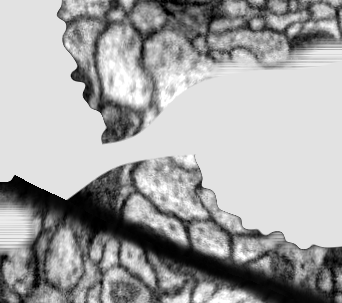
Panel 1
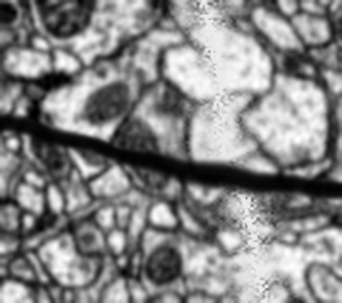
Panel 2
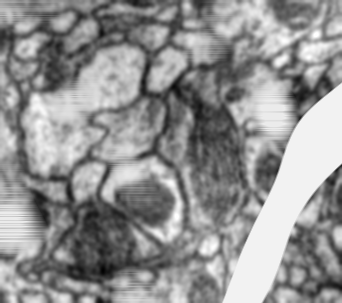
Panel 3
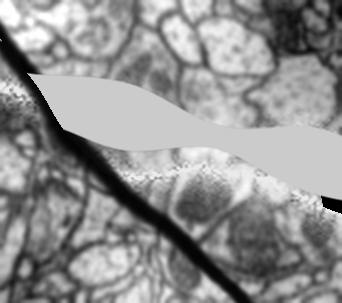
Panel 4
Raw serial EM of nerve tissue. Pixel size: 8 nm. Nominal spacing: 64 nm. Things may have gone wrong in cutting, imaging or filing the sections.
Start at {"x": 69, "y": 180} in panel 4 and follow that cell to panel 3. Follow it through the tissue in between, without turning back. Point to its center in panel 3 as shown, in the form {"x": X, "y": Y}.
{"x": 341, "y": 234}

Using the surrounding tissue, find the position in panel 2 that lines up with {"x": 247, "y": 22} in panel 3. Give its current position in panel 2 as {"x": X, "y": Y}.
{"x": 117, "y": 22}

